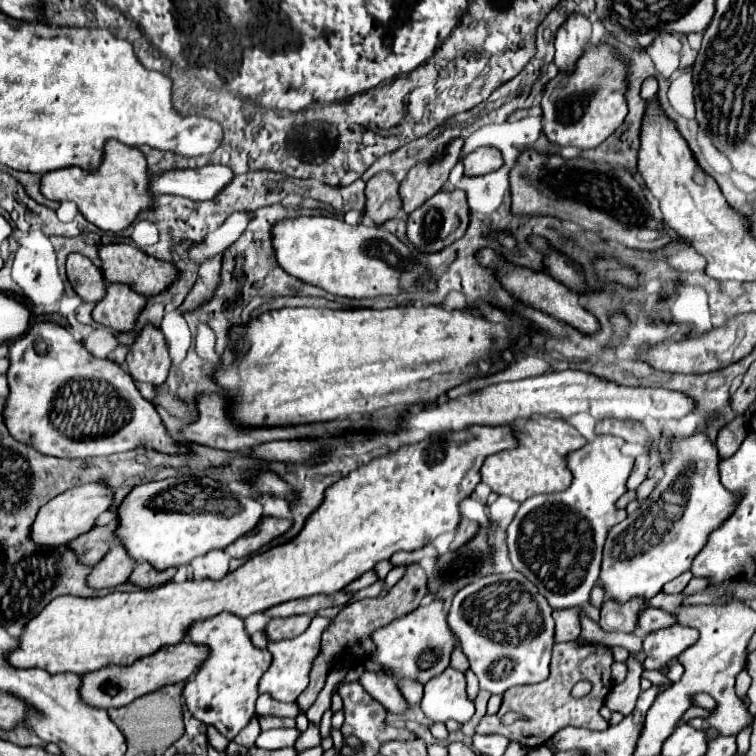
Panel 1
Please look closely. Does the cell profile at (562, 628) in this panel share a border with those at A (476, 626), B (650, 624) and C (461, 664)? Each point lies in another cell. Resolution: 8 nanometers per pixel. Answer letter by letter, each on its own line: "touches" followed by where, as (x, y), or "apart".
A: touches (554, 626)
B: apart
C: apart

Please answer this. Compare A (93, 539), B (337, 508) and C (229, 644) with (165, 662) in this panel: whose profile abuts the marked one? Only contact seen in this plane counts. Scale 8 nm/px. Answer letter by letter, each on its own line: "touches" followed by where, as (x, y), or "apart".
A: apart
B: touches (136, 659)
C: touches (206, 655)

